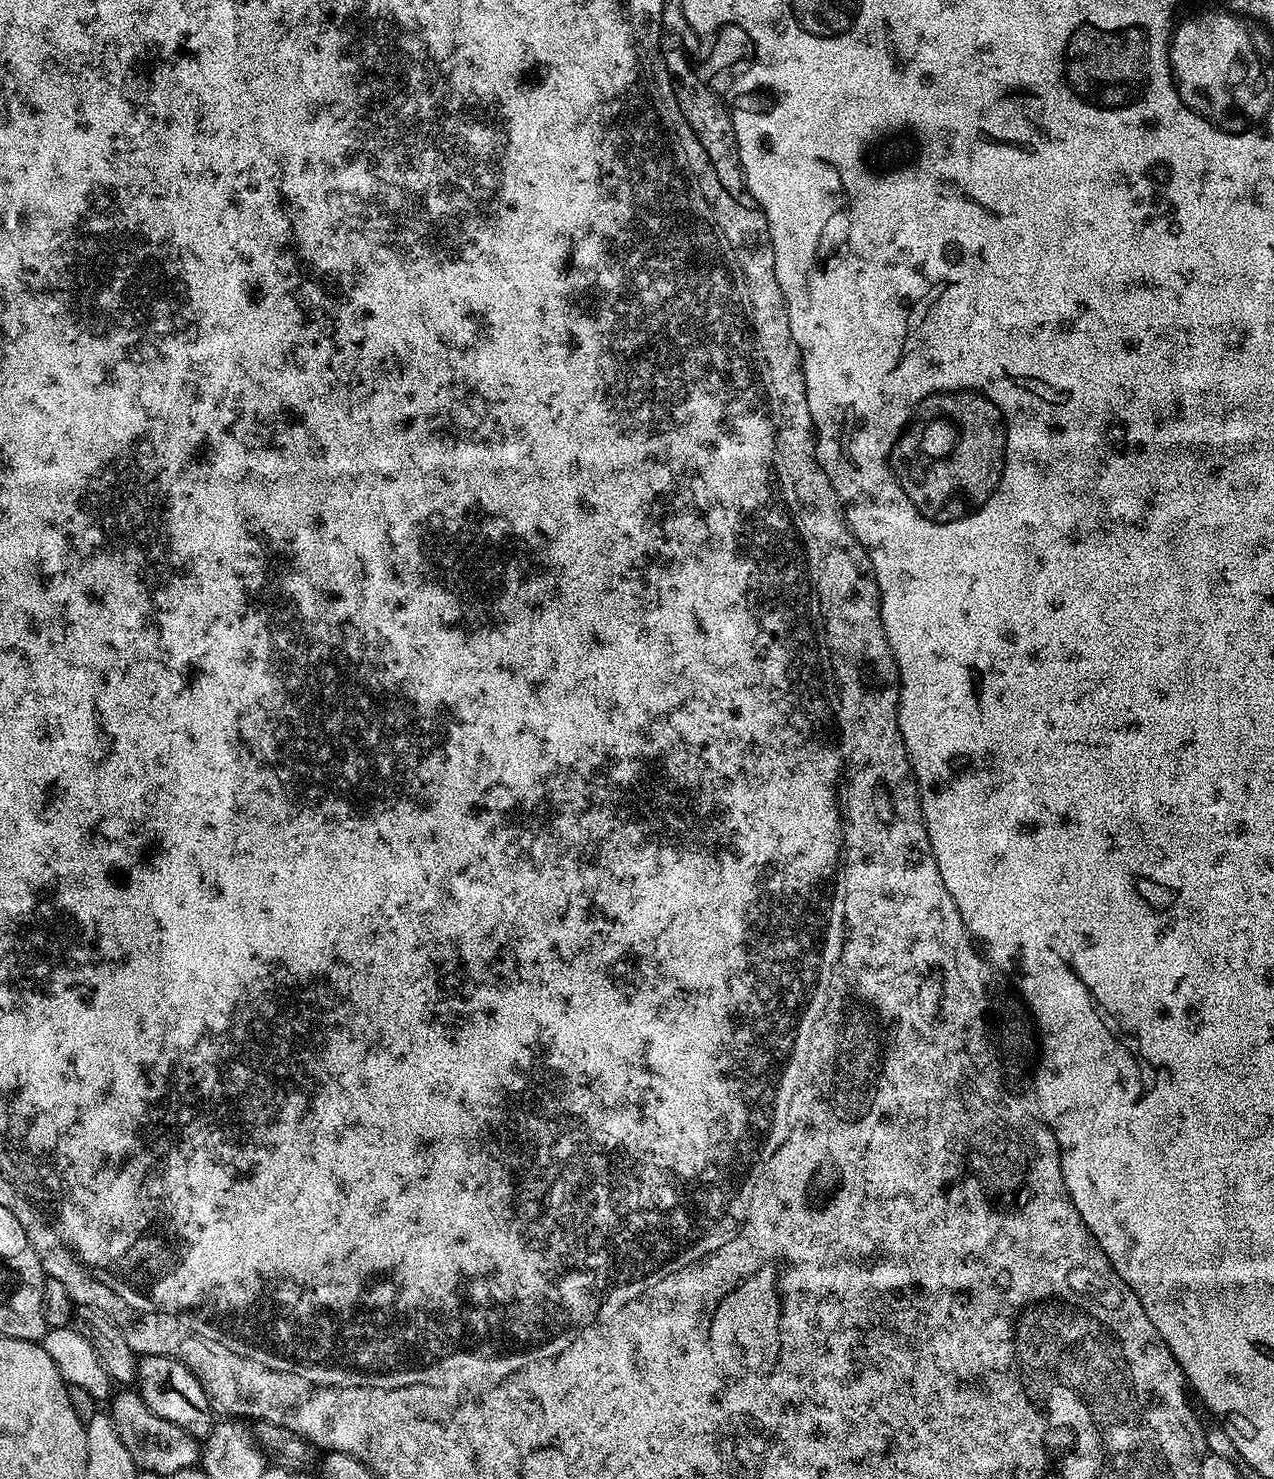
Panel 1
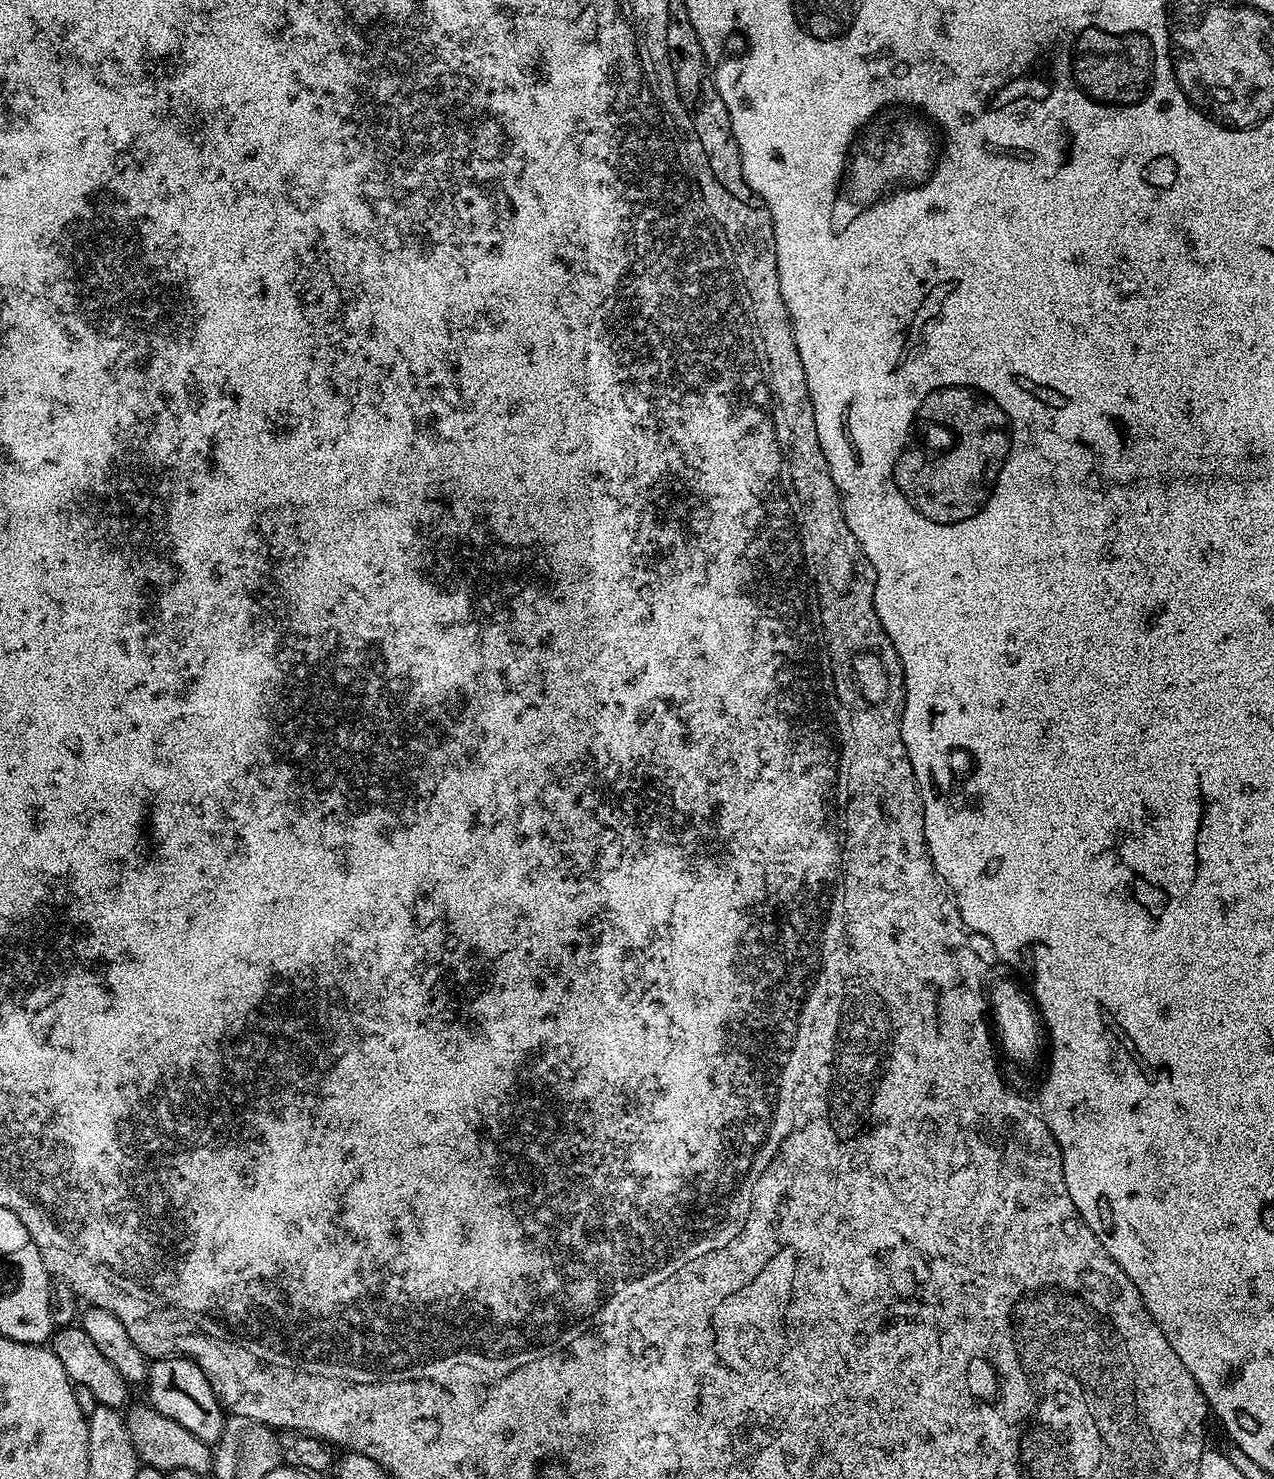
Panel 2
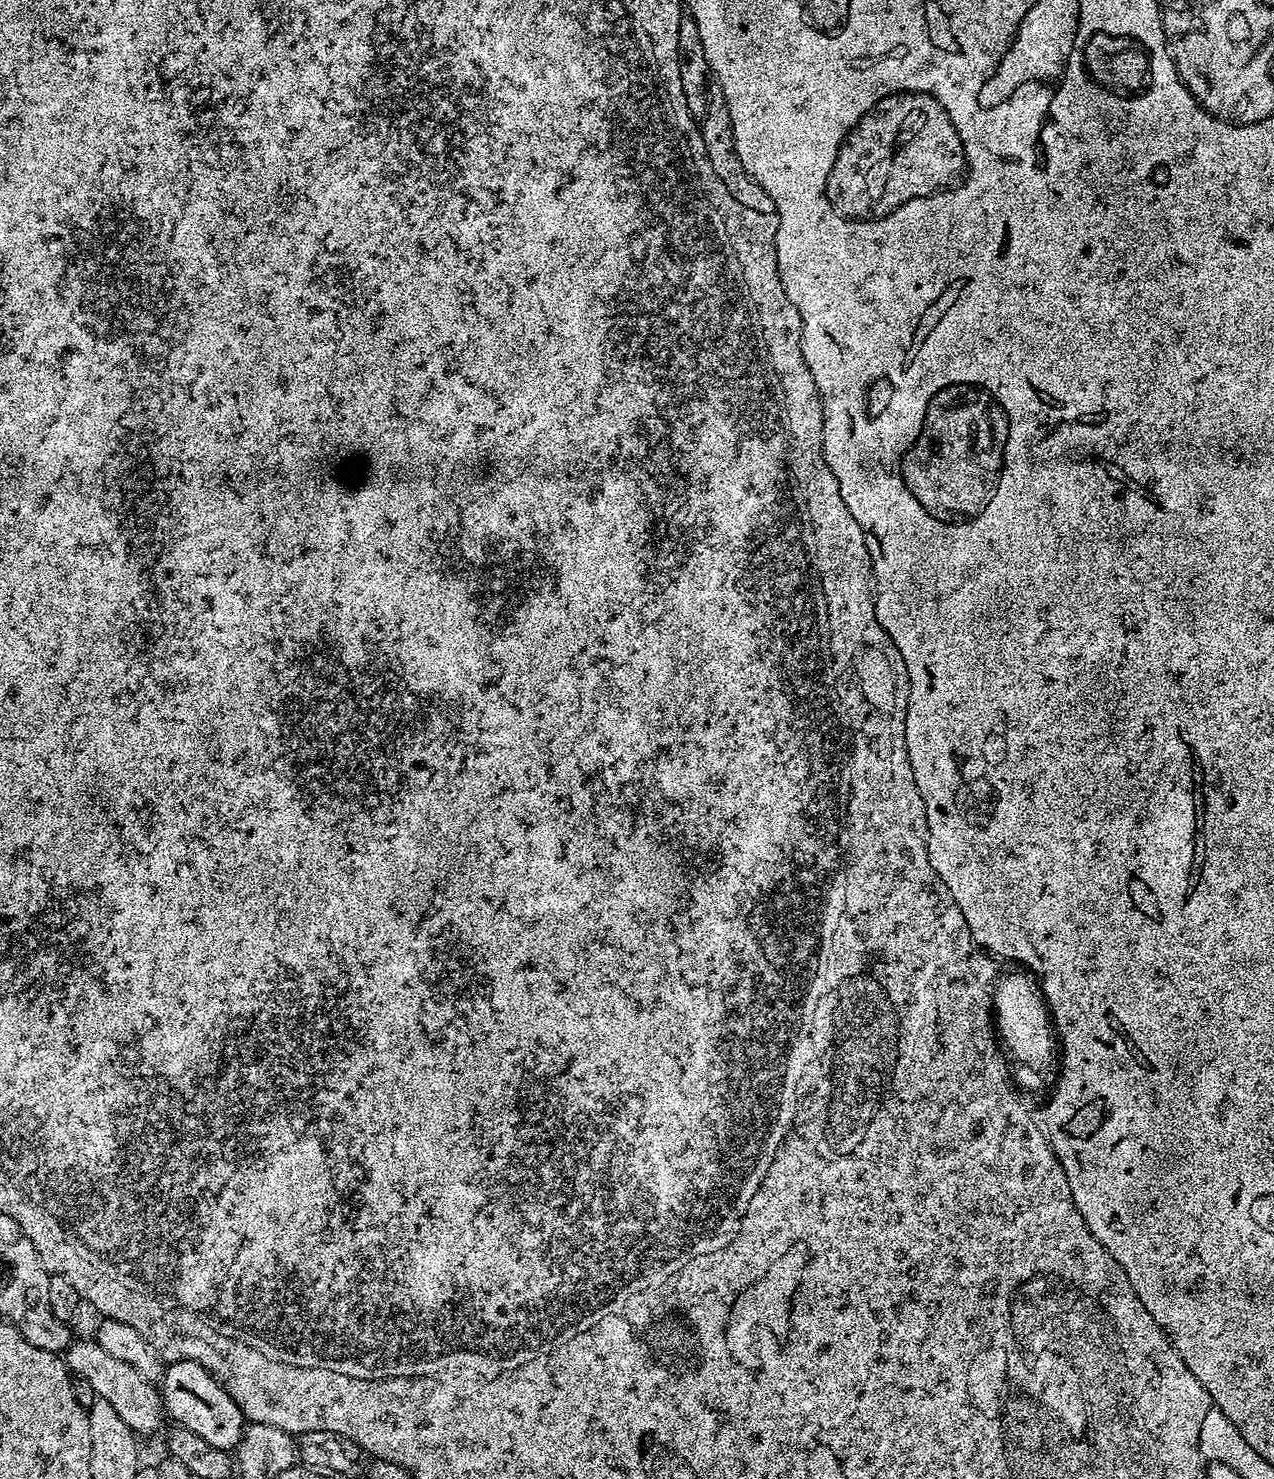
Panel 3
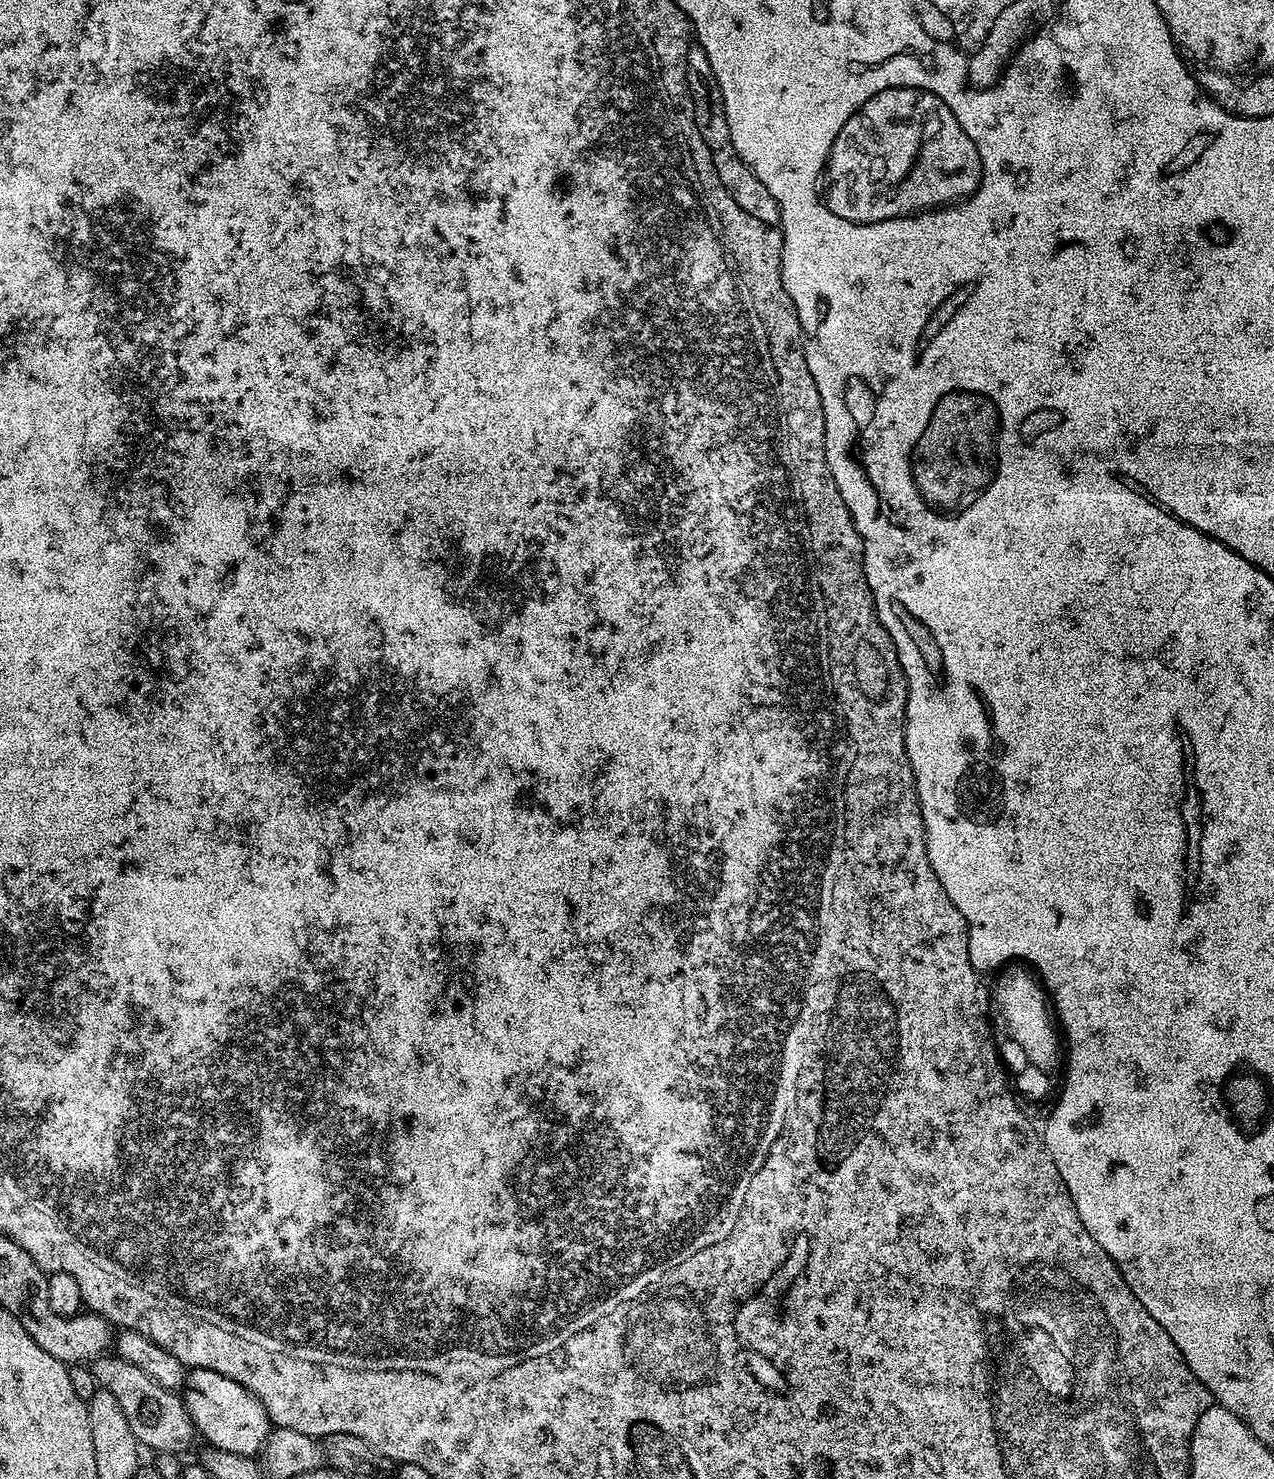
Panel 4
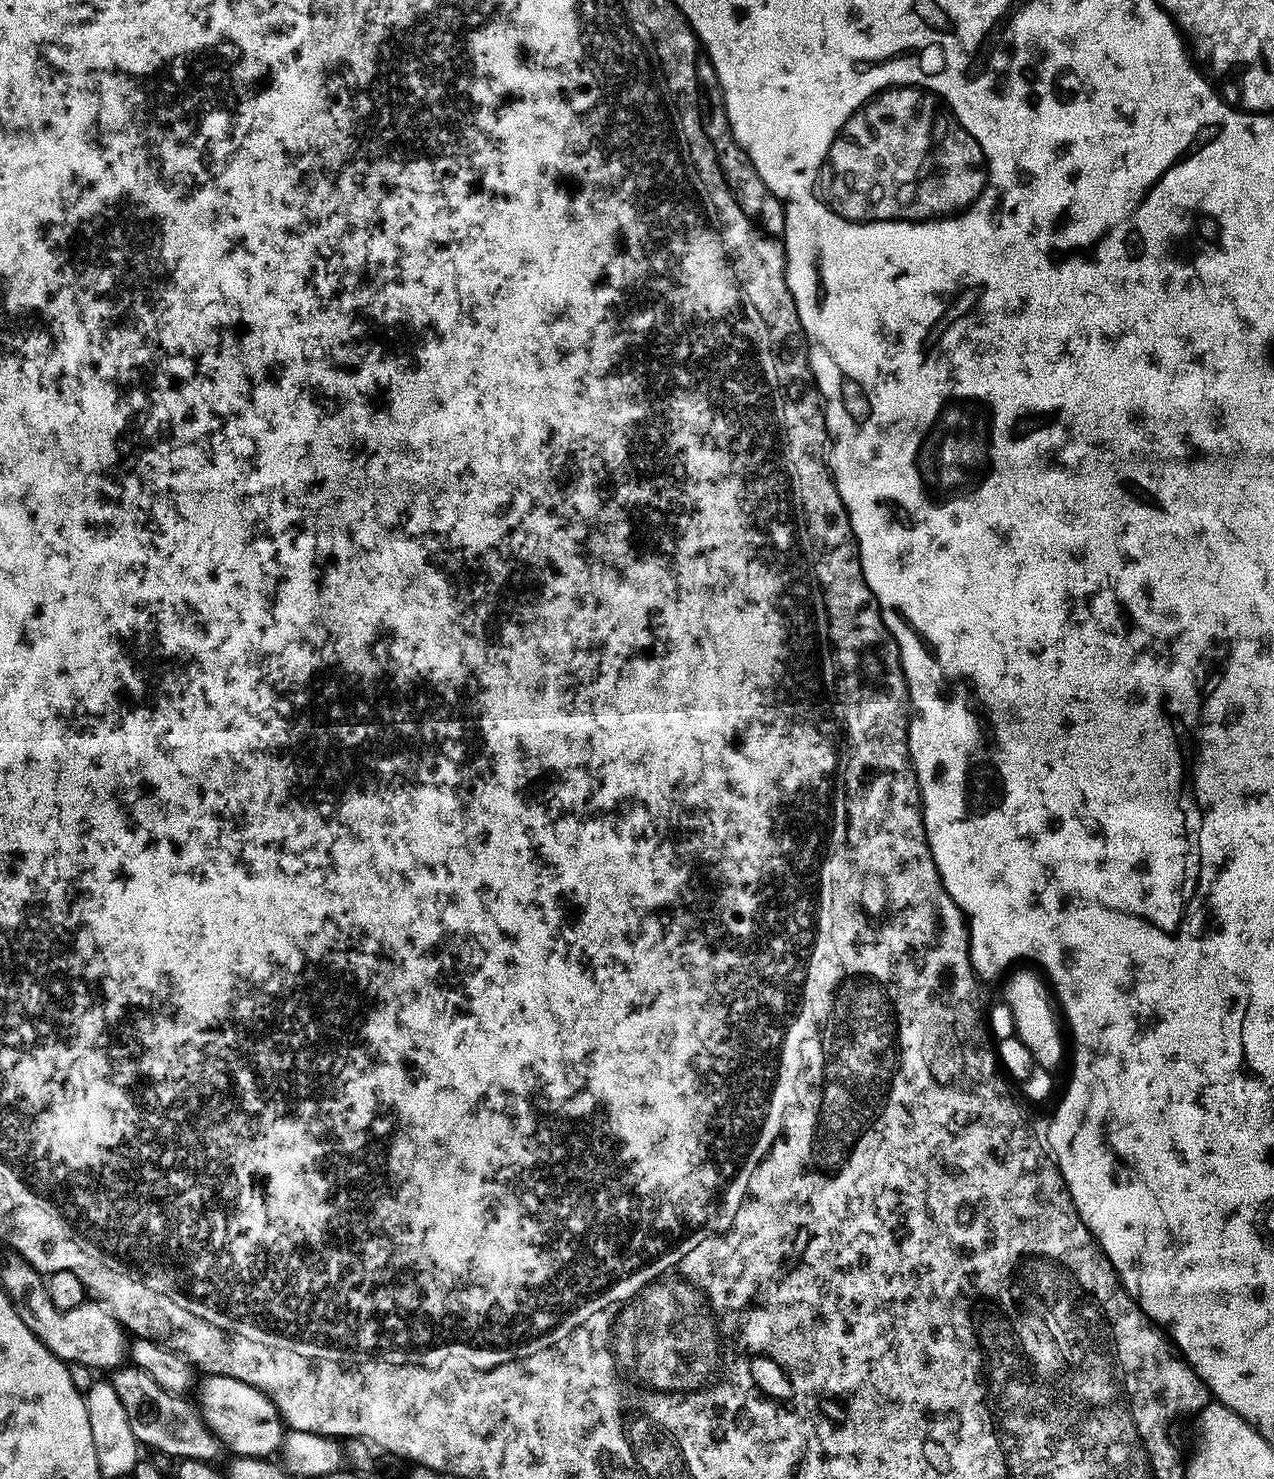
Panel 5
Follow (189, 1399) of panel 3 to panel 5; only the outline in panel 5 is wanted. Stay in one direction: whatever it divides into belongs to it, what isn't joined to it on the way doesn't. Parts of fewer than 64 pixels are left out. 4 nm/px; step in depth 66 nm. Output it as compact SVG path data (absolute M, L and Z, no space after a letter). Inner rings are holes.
M209 1375L205 1380L208 1381L204 1384L200 1400L198 1399L198 1407L208 1427L216 1433L227 1449L228 1447L233 1448L237 1457L259 1456L261 1458L271 1457L281 1451L286 1437L286 1424L280 1417L280 1411L272 1405L272 1397L246 1382L238 1382L238 1378Z

